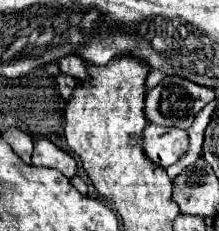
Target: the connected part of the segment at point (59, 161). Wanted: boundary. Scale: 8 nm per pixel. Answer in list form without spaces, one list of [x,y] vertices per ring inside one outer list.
[[[39,139],[35,143],[35,149],[33,149],[33,165],[57,169],[67,179],[73,179],[77,175],[77,163],[75,163],[75,159],[69,153],[61,151],[59,147],[55,147],[49,139]]]

